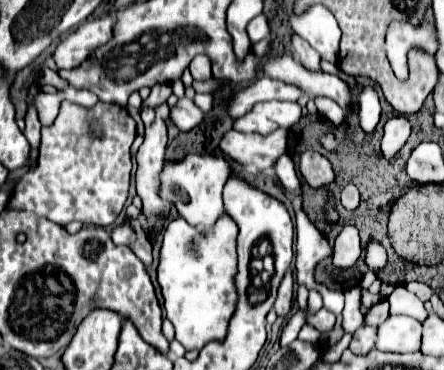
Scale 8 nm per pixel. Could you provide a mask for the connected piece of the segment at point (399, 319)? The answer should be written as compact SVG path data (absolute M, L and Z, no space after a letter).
M389 316L377 326L375 348L381 352L419 352L421 322L411 316Z

